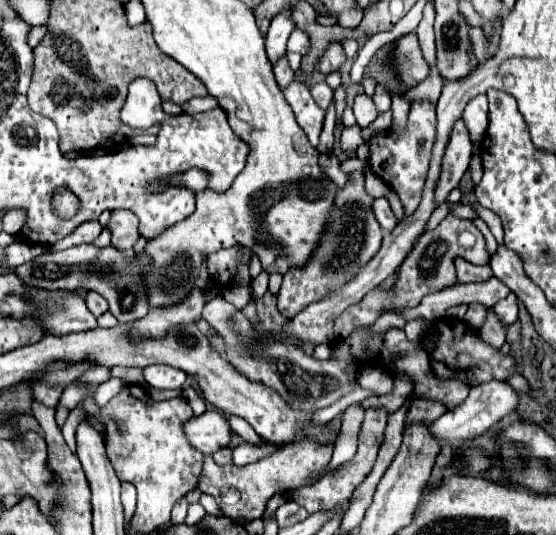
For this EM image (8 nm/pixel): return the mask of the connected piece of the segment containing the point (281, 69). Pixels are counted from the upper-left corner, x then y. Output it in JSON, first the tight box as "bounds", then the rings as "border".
{"bounds":[274,56,294,90],"border":[[[282,56],[282,58],[278,60],[278,64],[274,66],[274,76],[276,76],[276,82],[278,82],[280,90],[286,90],[286,86],[294,80],[294,72],[290,70],[286,56]]]}

